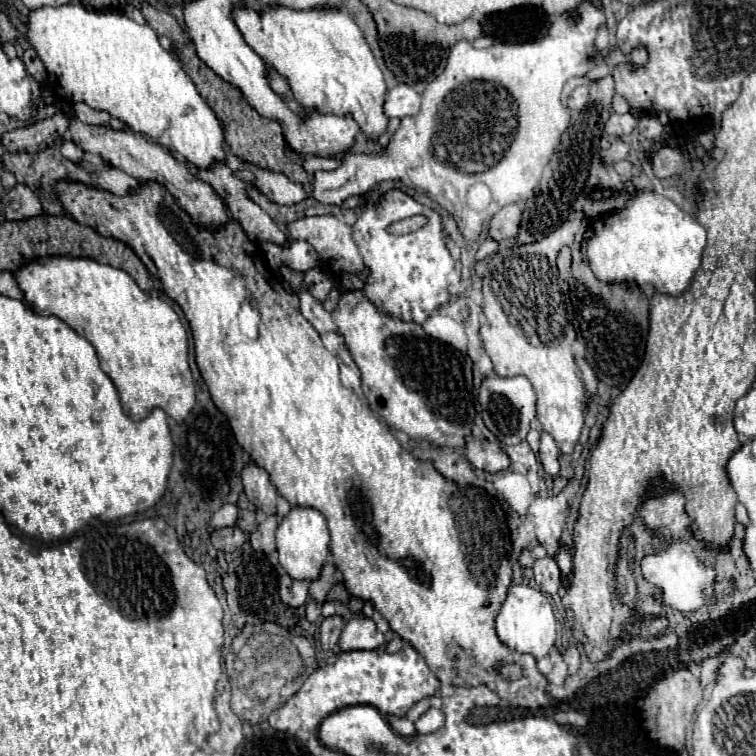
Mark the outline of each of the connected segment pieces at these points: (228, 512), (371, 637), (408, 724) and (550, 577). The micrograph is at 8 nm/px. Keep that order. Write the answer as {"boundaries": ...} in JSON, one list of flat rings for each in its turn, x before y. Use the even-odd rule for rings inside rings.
{"boundaries":[[[222,505,214,515,212,521,208,525,208,533,216,531,216,529,224,529,224,527,232,527,236,523,236,513,238,507,236,505]],[[352,617,340,635,340,649,342,651,372,651,384,643,384,635,376,629,376,623,366,617]],[[388,715,386,719,388,719,388,723,392,725,392,729,394,729,396,733,400,733,400,735,414,735,414,733,416,733,416,729,414,729,414,723,412,723,412,721,408,721,406,717]],[[544,557,544,559,534,561,532,571,534,571,534,577,536,577,536,585,544,593,554,595,558,591,558,587,562,584,561,572,556,561,554,561,554,557]]]}

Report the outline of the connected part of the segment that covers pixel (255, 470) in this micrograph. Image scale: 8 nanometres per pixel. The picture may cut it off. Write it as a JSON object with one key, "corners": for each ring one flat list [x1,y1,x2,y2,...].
{"corners":[[246,465,242,471,242,483,246,497,266,515,276,513,276,499,278,493,268,479,268,473,258,465]]}

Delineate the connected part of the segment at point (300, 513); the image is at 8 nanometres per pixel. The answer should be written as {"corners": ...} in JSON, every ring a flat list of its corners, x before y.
{"corners":[[292,507,290,513,282,519,276,531,278,557,284,571,296,581,316,581,320,577,322,565,328,561,330,531,322,513,310,507]]}

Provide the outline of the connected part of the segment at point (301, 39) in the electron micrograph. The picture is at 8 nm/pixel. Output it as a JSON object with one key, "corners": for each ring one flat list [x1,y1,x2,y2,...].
{"corners":[[236,5,234,21,246,43,264,63,288,81,300,107,322,115,350,113,368,139,378,141,378,137,384,135,388,129,388,117,384,113,388,89,362,31,350,15,340,9,292,11,286,7,266,7,264,13,258,15,256,11]]}

